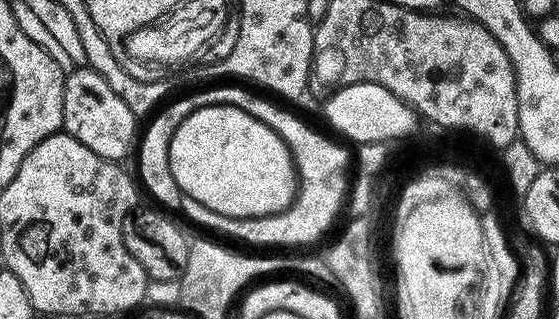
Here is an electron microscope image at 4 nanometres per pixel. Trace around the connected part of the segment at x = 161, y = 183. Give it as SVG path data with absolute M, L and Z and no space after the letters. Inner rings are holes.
M218 83L215 85L218 85L215 89L198 89L195 93L188 94L187 97L175 96L173 99L167 100L145 122L145 124L147 123L146 130L143 133L141 130L140 140L136 145L136 153L138 149L138 173L136 172L136 177L140 182L141 188L145 192L147 189L159 201L159 203L157 202L159 206L167 205L167 207L162 206L167 210L177 210L181 206L184 196L182 188L178 186L176 179L172 175L172 167L170 166L170 148L172 147L172 135L176 135L176 127L180 127L180 123L184 123L184 119L188 119L188 115L192 115L192 111L203 109L209 105L234 105L238 109L245 110L251 108L249 91L241 89L241 87L246 87L238 83L227 84L230 85L227 89L222 86L225 84Z

